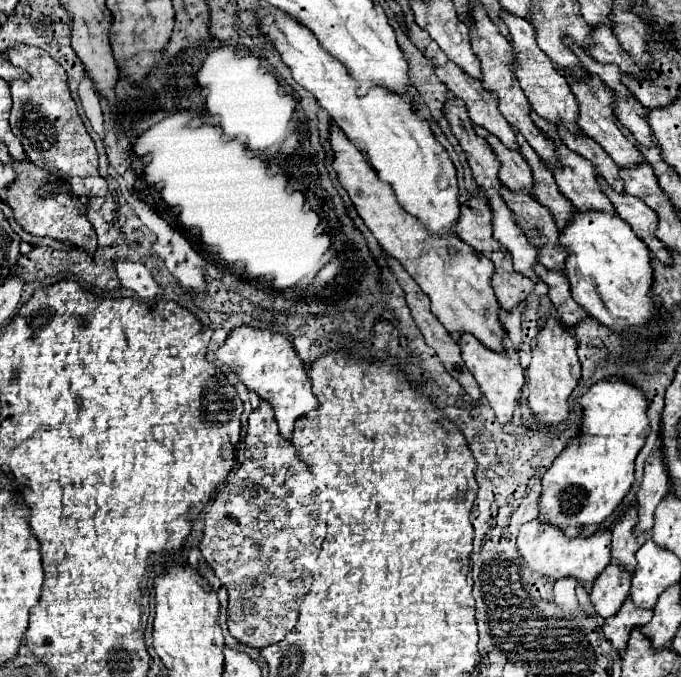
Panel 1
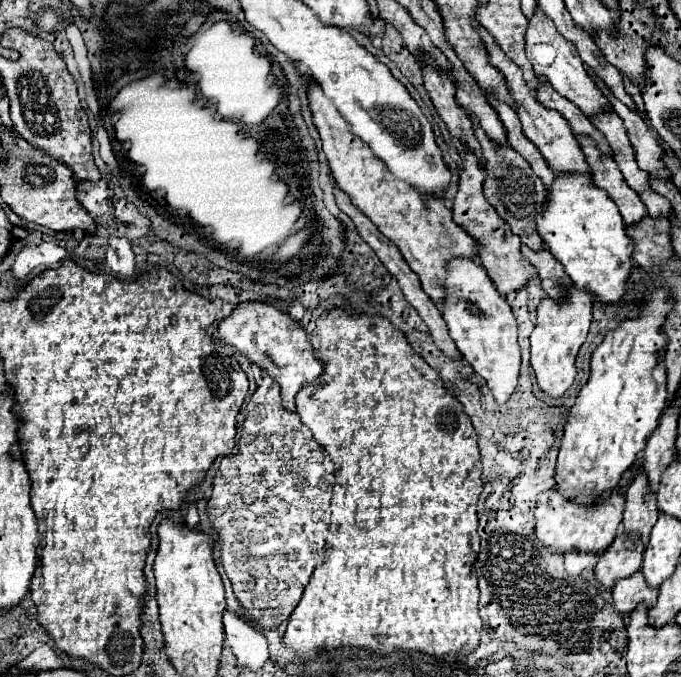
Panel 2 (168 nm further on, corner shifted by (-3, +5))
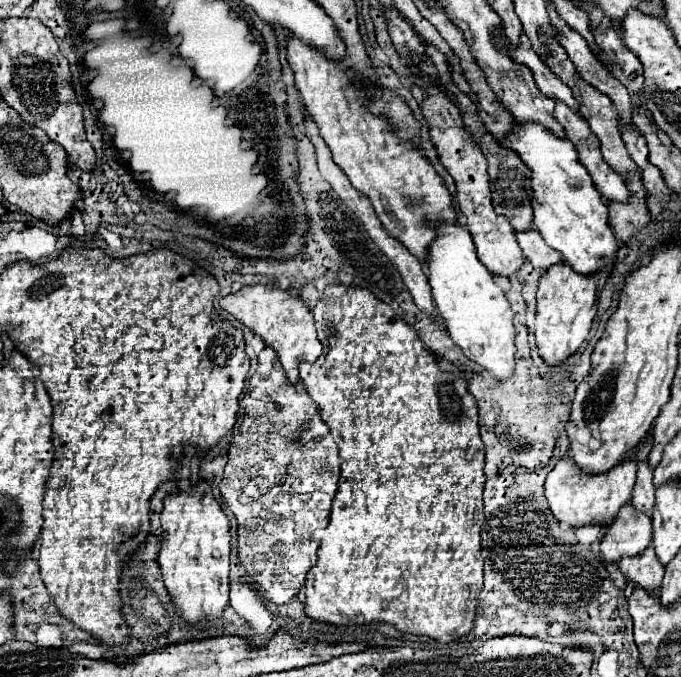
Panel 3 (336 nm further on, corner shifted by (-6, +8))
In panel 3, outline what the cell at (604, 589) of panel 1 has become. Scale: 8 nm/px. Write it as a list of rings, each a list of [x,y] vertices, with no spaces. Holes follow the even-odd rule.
[[[626,504],[600,542],[604,562],[618,564],[624,556],[640,556],[652,542],[650,534],[650,518],[634,510],[632,504]]]

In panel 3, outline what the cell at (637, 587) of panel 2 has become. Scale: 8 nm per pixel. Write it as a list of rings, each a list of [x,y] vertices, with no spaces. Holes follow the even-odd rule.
[[[648,546],[646,554],[640,554],[638,558],[622,558],[618,562],[620,572],[628,578],[628,582],[644,588],[646,592],[654,594],[658,592],[664,576],[664,566],[654,558],[654,548]]]

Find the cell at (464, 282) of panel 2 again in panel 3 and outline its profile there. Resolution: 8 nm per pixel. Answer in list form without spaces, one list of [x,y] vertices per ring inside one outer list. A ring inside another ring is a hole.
[[[462,224],[438,228],[438,238],[430,246],[426,276],[432,286],[434,304],[452,340],[470,360],[484,366],[496,380],[506,382],[516,368],[514,312],[504,292],[494,284],[494,276],[476,258],[472,236]]]

